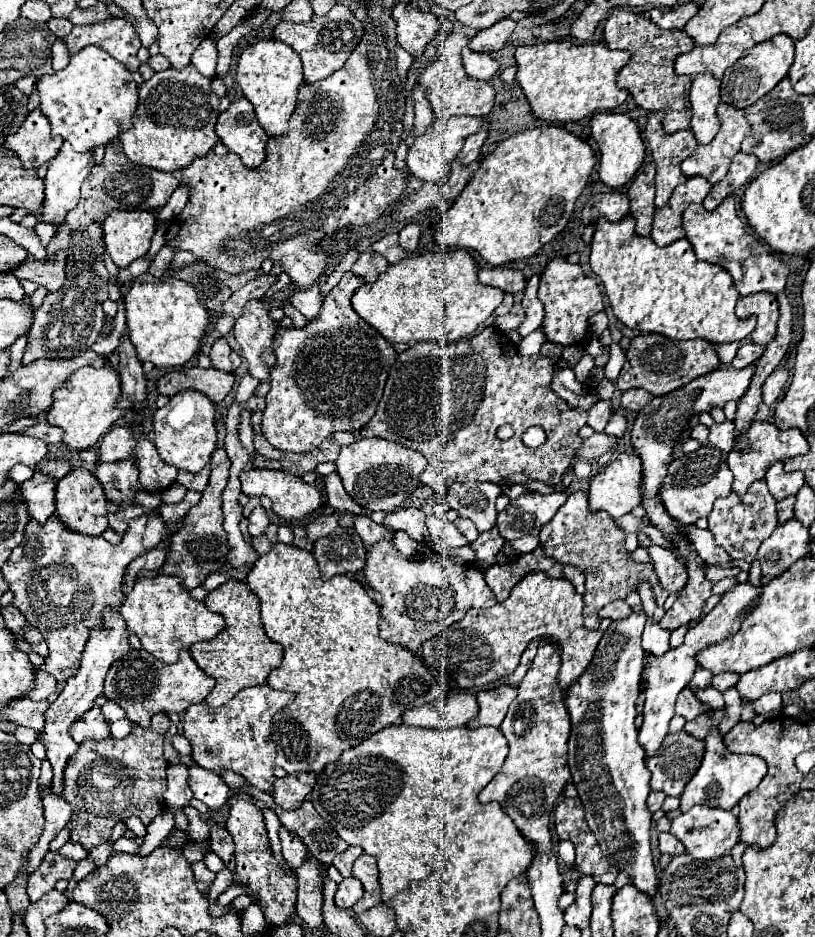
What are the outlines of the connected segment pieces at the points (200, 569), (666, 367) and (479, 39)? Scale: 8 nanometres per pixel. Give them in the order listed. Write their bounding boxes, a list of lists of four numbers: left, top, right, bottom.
[[162,448,230,590],[616,334,720,396],[468,18,516,52]]

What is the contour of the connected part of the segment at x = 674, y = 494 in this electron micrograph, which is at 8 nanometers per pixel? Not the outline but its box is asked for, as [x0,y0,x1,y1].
[660,446,732,524]

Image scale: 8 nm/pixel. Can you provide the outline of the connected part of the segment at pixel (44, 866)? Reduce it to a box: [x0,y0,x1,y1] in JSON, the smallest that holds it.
[26,852,76,902]

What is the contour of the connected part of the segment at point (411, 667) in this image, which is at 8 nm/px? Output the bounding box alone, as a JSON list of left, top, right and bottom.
[246,542,448,772]

